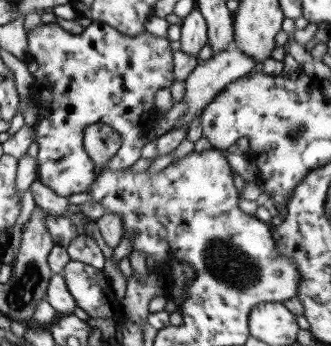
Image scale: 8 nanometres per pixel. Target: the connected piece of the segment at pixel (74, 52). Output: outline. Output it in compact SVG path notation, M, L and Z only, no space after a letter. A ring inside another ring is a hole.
M91 21L89 25L82 29L79 34L71 34L65 30L63 30L56 22L40 22L35 25L32 29L27 30L27 49L25 51L25 57L23 58L23 62L25 63L25 67L29 70L29 74L31 74L31 78L33 78L33 86L37 87L37 117L38 119L35 121L35 134L33 133L35 142L37 144L37 179L43 184L49 187L55 195L58 197L67 198L72 193L83 193L87 192L89 189L89 185L95 181L95 175L99 173L99 168L95 168L95 164L91 162L87 153L83 149L82 145L82 135L85 127L91 124L105 124L111 127L111 129L115 130L120 137L121 145L118 150L113 154L113 157L107 160L107 164L105 164L105 169L119 169L120 171L124 171L129 168L137 159L140 157L141 147L144 145L142 142L142 137L145 137L146 133L151 129L154 124L154 120L157 119L157 111L158 109L153 105L153 98L155 97L155 92L159 91L159 89L168 88L173 83L173 63L172 63L172 49L169 45L169 40L165 37L155 37L155 35L151 35L151 33L147 31L143 31L143 33L139 33L139 35L135 35L135 37L129 37L129 35L120 34L118 31L115 31L109 25L105 25L103 22L99 21Z

